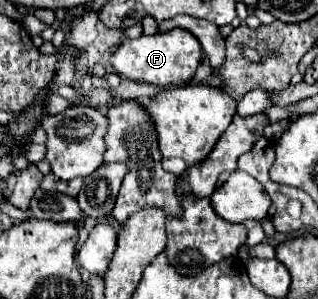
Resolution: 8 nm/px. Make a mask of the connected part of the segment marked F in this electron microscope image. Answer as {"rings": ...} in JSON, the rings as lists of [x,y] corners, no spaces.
{"rings":[[[173,29],[157,35],[141,35],[139,39],[123,39],[117,51],[111,55],[111,65],[119,73],[119,77],[159,87],[187,85],[193,79],[201,61],[203,53],[201,47],[197,45],[197,39],[183,29]]]}

